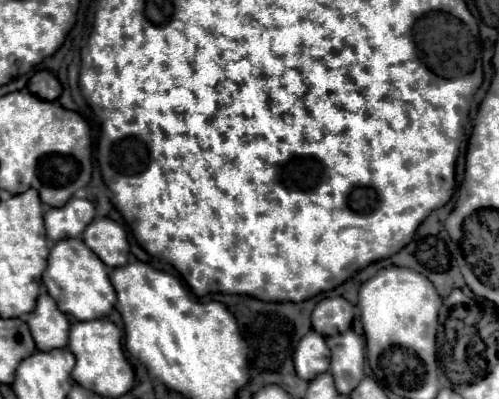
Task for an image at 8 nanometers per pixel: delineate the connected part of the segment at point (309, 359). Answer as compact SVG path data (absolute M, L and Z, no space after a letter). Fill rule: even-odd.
M310 331L300 343L294 353L294 367L298 377L310 381L318 373L328 371L330 365L330 349L324 337L316 331Z

